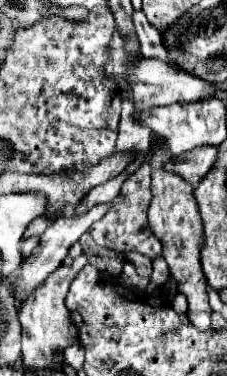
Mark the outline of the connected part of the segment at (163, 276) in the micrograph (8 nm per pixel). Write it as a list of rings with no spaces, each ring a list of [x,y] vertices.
[[[162,255],[157,257],[153,262],[153,272],[151,275],[151,281],[155,282],[156,284],[163,286],[169,279],[170,273],[169,273],[169,267],[163,258]]]

